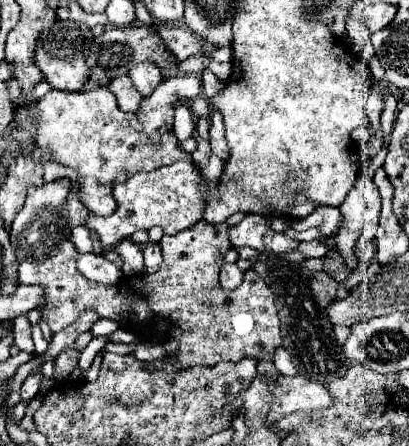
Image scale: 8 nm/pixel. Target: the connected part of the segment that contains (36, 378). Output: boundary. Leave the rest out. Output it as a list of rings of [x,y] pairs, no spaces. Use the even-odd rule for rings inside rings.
[[[31,373],[31,375],[25,379],[25,383],[23,383],[23,387],[21,387],[21,401],[23,401],[23,403],[31,401],[31,399],[39,393],[39,383],[41,383],[41,379],[43,379],[41,373]]]

